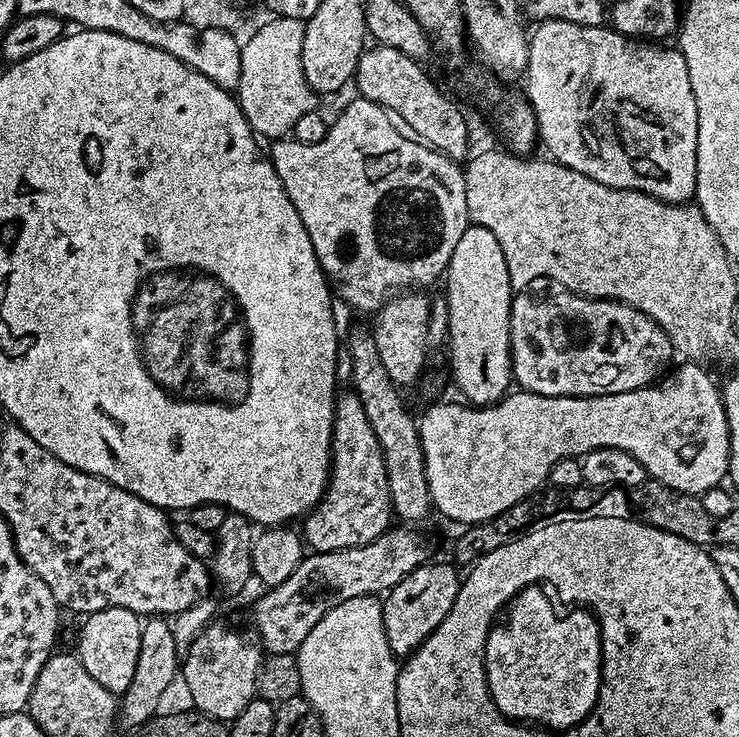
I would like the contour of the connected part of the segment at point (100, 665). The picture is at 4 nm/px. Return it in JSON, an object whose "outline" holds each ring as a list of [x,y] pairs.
{"outline":[[[107,608],[97,612],[89,612],[83,617],[84,625],[80,628],[80,649],[78,655],[82,666],[94,677],[94,682],[99,682],[106,686],[106,690],[123,694],[126,686],[134,678],[134,670],[138,666],[138,646],[142,646],[142,620],[134,615],[130,610],[121,608]]]}

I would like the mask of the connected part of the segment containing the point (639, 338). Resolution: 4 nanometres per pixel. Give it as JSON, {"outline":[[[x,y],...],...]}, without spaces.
{"outline":[[[567,290],[557,293],[557,296],[544,296],[541,300],[524,296],[528,294],[513,295],[510,314],[512,379],[523,391],[539,396],[622,394],[649,387],[669,371],[668,363],[674,357],[672,343],[649,316],[617,300],[593,300]]]}

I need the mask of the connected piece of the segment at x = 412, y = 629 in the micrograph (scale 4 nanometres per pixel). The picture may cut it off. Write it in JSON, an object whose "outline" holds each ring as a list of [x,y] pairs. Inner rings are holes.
{"outline":[[[432,563],[419,564],[410,574],[406,574],[406,578],[402,578],[402,582],[388,589],[383,597],[382,622],[390,650],[397,658],[411,656],[416,647],[442,622],[442,618],[450,614],[458,598],[461,573],[456,573],[457,569],[451,563],[450,565]]]}

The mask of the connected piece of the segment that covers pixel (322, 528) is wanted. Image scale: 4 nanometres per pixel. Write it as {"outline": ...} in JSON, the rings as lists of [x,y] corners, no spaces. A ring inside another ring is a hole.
{"outline":[[[341,391],[336,397],[332,423],[332,467],[328,487],[324,489],[320,503],[303,517],[303,543],[312,552],[366,546],[388,531],[393,520],[384,455],[378,446],[378,438],[374,438],[374,430],[370,430],[370,421],[355,392]]]}

